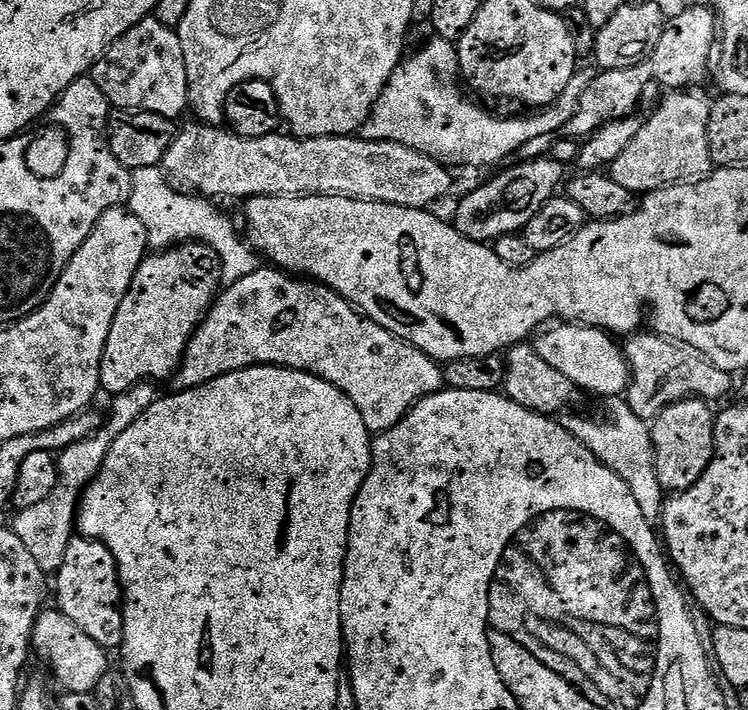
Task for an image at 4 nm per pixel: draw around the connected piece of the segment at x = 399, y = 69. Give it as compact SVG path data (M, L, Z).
M437 36L431 39L424 50L416 53L412 58L403 59L395 68L382 94L376 99L371 114L360 128L358 136L361 139L399 143L451 166L453 169L480 168L498 164L511 155L517 155L522 146L531 139L538 138L541 134L554 134L561 129L562 110L556 105L551 105L544 113L528 114L532 116L526 118L499 119L470 102L458 88L460 55L457 45L451 40Z

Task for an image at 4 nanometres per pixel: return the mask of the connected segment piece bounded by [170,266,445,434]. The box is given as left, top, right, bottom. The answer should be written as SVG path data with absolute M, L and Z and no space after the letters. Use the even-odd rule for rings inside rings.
M261 266L254 274L246 274L246 278L227 285L217 295L212 307L208 309L208 315L196 327L196 333L190 338L188 349L184 351L184 357L180 359L180 367L176 369L175 376L171 377L170 384L173 384L171 387L175 391L185 392L191 388L202 386L211 380L217 380L219 376L225 376L243 368L254 368L257 364L272 364L275 368L293 368L299 372L305 372L306 374L317 376L326 382L330 382L330 386L342 390L342 394L346 394L350 398L350 402L354 402L358 414L362 414L362 422L366 422L369 433L372 434L379 434L390 430L398 422L402 422L402 418L419 400L441 391L445 387L444 368L422 350L418 350L412 344L406 343L402 338L390 334L390 330L378 326L378 322L374 322L370 317L364 315L363 312L353 308L348 301L343 300L332 288L327 288L324 284L317 284L308 278L297 278L295 275L283 270L277 270L272 266Z

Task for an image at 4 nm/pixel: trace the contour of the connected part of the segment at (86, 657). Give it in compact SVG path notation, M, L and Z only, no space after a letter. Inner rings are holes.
M59 610L41 611L36 625L32 631L32 648L48 663L50 671L56 675L56 680L68 694L92 694L95 693L98 682L102 679L102 674L110 671L108 664L109 653L94 638L88 637L66 614Z

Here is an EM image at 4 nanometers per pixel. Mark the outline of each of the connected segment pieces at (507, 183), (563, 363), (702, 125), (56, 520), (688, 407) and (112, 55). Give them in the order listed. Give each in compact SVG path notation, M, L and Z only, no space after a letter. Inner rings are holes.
M551 158L516 162L513 168L498 173L493 180L478 185L461 198L456 208L455 228L466 238L481 242L523 233L531 219L561 191L566 180L564 172L565 165Z
M560 322L552 327L535 337L534 347L545 362L554 366L554 370L566 374L566 378L570 378L570 382L574 382L584 394L616 396L619 392L620 395L627 393L630 379L628 360L624 357L623 347L619 343L616 345L609 333L603 328L589 328L587 324L575 322Z
M670 92L651 109L652 117L645 119L638 130L638 138L618 154L618 158L610 165L610 175L618 186L626 186L633 194L647 194L666 188L670 184L695 182L713 171L710 142L708 141L708 119L710 118L710 104L706 99L692 96L690 92Z
M145 382L136 384L129 392L119 393L113 399L116 401L113 402L108 416L106 412L106 419L101 423L100 429L93 436L87 436L85 440L76 441L72 446L66 446L56 456L58 482L54 490L50 490L50 498L46 498L46 502L38 506L19 509L15 513L17 516L10 521L12 531L18 534L18 538L22 538L26 550L30 550L34 562L42 566L45 574L54 574L62 566L66 546L72 541L74 535L76 510L80 506L80 497L84 495L88 485L102 470L112 443L122 434L126 434L126 430L130 430L130 426L134 426L134 422L138 422L138 418L142 418L142 414L146 414L150 406L154 406L154 402L158 399L156 388L155 383Z
M679 400L674 402L656 419L651 421L652 445L656 448L656 469L658 482L665 493L675 494L690 490L702 474L706 474L706 466L714 458L714 434L716 433L716 416L712 412L713 405L707 400Z
M155 15L146 17L138 26L126 30L122 38L118 38L108 47L90 73L90 78L106 94L109 105L113 109L126 112L149 112L162 118L176 122L183 112L189 111L188 106L188 75L186 74L186 54L182 54L182 42L179 31L175 28L162 26Z

